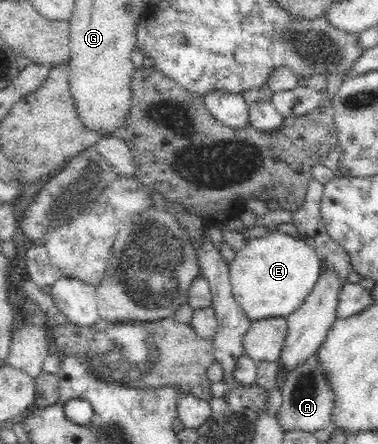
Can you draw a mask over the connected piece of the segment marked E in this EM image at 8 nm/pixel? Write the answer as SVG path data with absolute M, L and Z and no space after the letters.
M272 229L264 236L248 239L244 248L236 251L235 258L229 262L229 279L233 297L251 321L276 316L286 318L292 314L304 304L306 296L312 292L314 284L320 278L320 272L321 262L314 249L299 237L292 238L288 234L277 232L276 229Z

